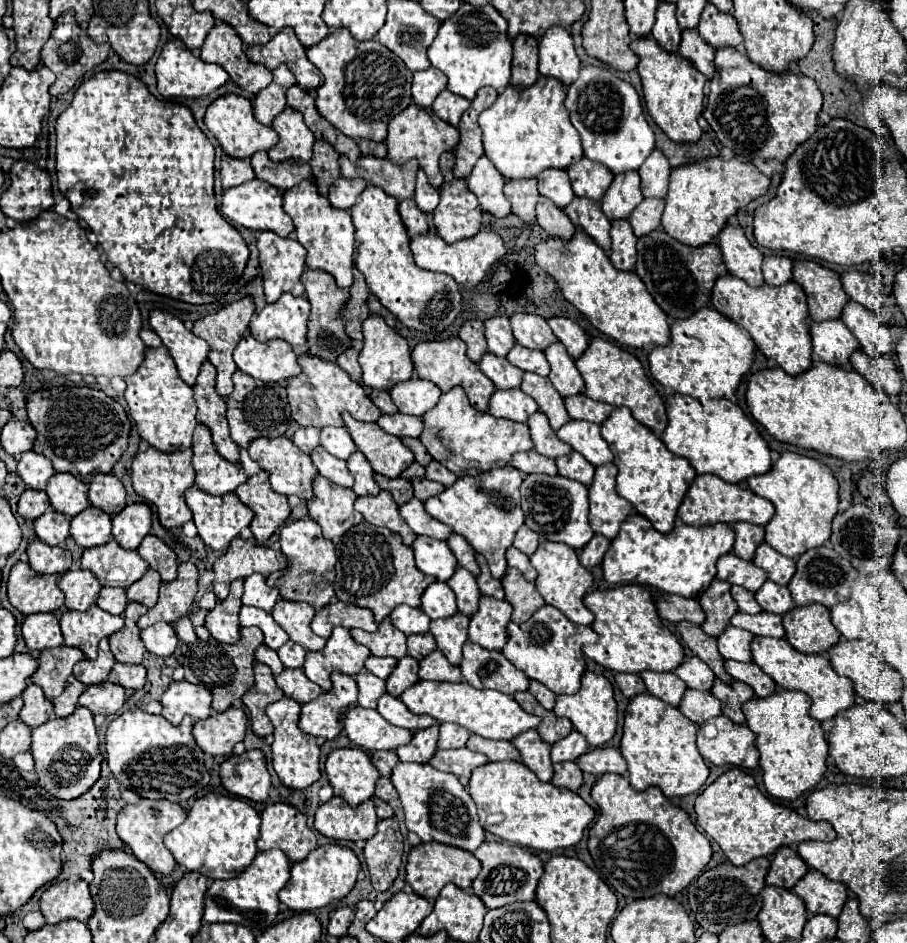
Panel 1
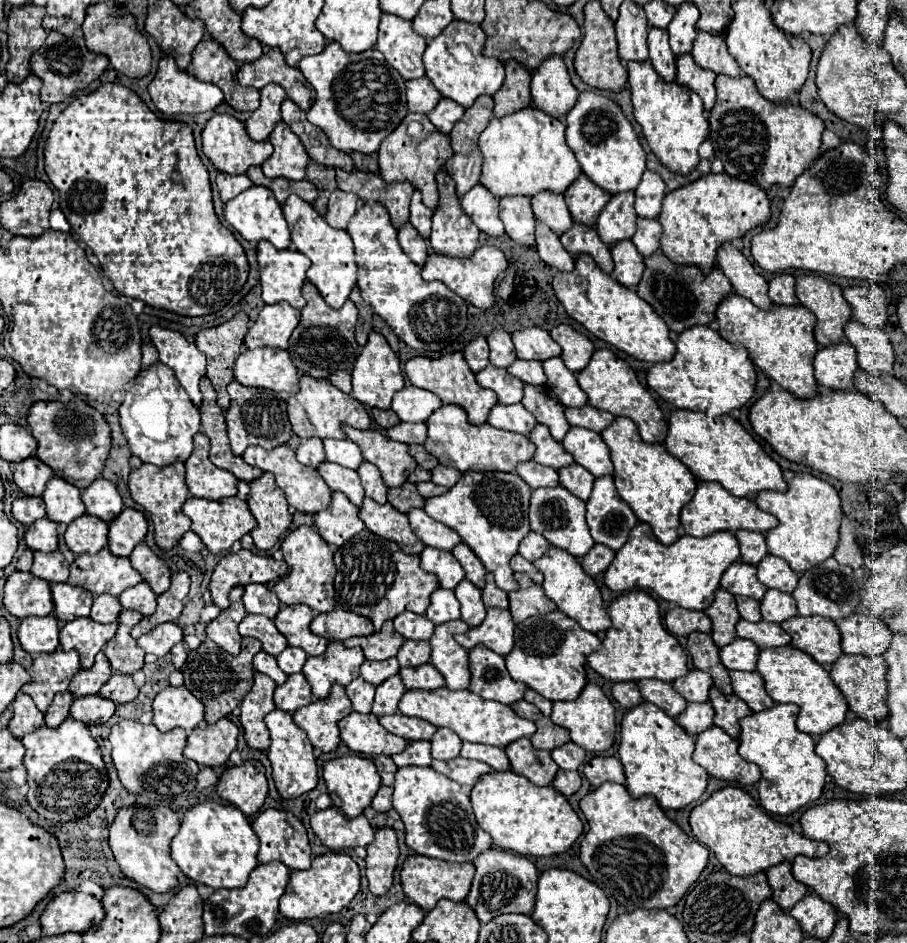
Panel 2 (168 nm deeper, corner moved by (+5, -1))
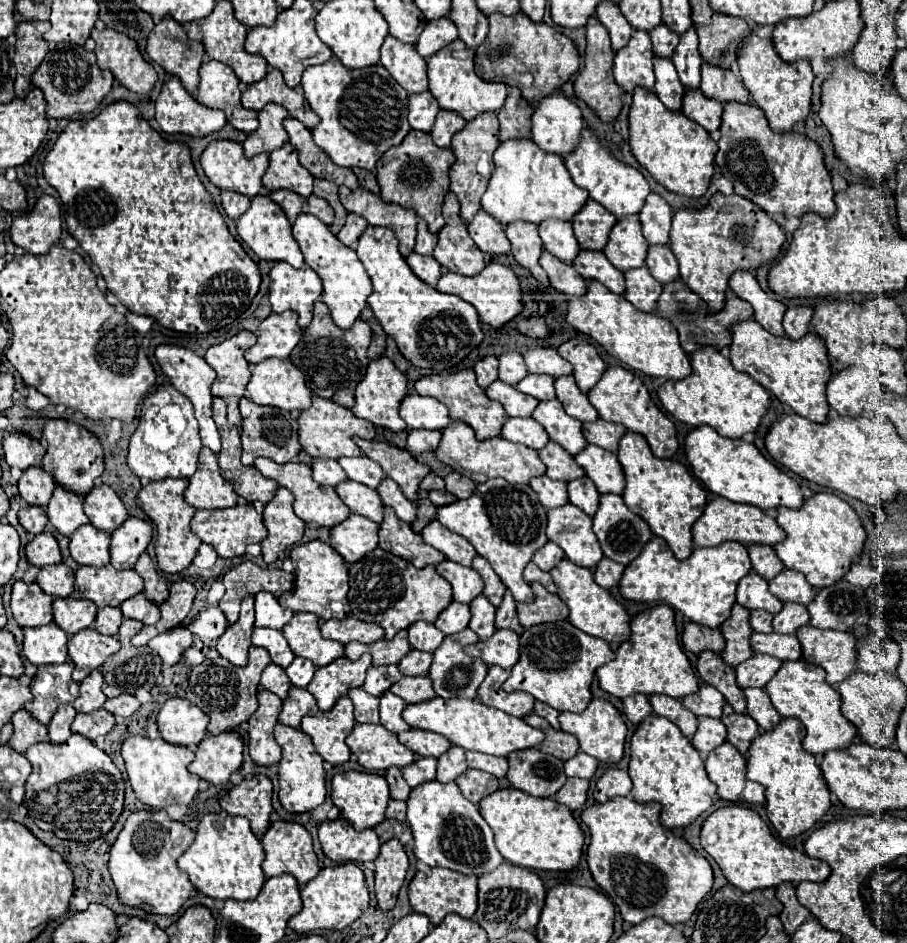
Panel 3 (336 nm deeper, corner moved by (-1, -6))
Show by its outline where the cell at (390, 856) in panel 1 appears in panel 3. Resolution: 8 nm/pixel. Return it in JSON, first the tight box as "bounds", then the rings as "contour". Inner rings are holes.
{"bounds":[375,838,409,910],"contour":[[[397,838],[381,844],[381,852],[375,858],[375,894],[383,910],[391,910],[395,906],[407,868],[409,860]]]}

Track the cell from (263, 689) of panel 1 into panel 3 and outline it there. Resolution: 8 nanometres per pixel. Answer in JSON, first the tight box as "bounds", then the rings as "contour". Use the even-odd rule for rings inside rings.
{"bounds":[249,688,283,766],"contour":[[[265,688],[259,690],[259,708],[249,718],[249,754],[257,766],[271,766],[281,758],[281,748],[273,738],[281,704],[283,700],[277,694]]]}

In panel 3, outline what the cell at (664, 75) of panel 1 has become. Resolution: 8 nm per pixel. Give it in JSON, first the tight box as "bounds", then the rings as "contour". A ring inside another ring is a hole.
{"bounds":[629,86,717,196],"contour":[[[637,86],[635,90],[637,92],[633,92],[633,104],[629,112],[629,144],[639,164],[645,166],[653,174],[653,178],[671,192],[685,196],[705,194],[713,176],[717,142],[705,128],[701,128],[701,124],[683,116],[683,112],[669,110],[655,92],[641,86]]]}

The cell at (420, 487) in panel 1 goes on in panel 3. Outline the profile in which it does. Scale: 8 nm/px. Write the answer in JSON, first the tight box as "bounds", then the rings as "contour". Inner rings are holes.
{"bounds":[429,490,457,506],"contour":[[[435,490],[435,492],[429,492],[429,500],[431,500],[435,506],[445,506],[445,504],[455,502],[457,498],[455,498],[453,494],[449,494],[447,490]]]}

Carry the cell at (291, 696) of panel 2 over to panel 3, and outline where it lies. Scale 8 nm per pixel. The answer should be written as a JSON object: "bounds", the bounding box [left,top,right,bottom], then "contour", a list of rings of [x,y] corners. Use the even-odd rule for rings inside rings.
{"bounds":[279,686,319,728],"contour":[[[293,686],[289,690],[289,696],[283,700],[283,710],[279,714],[279,722],[293,726],[293,728],[299,728],[303,716],[307,716],[307,714],[313,716],[317,712],[319,712],[319,708],[317,708],[313,694],[307,688]]]}

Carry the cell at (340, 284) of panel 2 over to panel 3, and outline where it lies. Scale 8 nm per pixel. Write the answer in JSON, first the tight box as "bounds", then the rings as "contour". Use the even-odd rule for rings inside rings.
{"bounds":[293,214,371,330],"contour":[[[299,214],[293,224],[293,236],[305,256],[309,268],[313,268],[319,278],[323,280],[323,294],[321,300],[329,306],[333,320],[339,328],[347,330],[359,318],[361,310],[367,306],[367,296],[371,292],[371,280],[365,272],[359,256],[353,248],[341,244],[337,236],[329,230],[327,224],[317,220],[313,214]]]}

